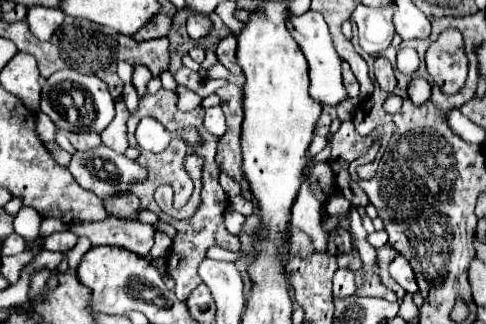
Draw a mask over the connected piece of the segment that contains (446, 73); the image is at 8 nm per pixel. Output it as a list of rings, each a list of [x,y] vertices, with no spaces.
[[[444,30],[438,40],[430,44],[430,50],[426,52],[426,68],[444,94],[456,94],[464,86],[468,60],[458,30]]]

